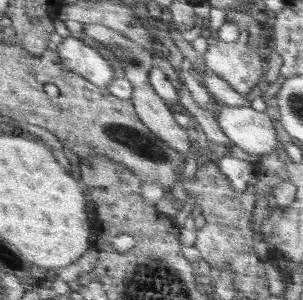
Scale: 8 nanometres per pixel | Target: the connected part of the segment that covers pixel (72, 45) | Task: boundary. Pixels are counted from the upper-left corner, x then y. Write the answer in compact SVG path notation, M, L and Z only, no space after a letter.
M70 36L58 43L58 46L60 60L64 62L66 69L85 76L94 84L107 90L116 80L116 74L110 62L86 42Z

